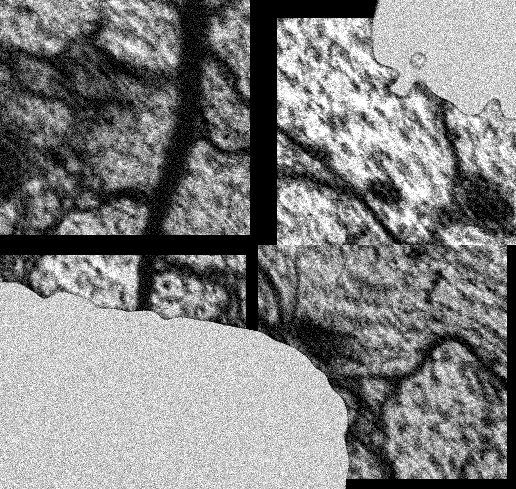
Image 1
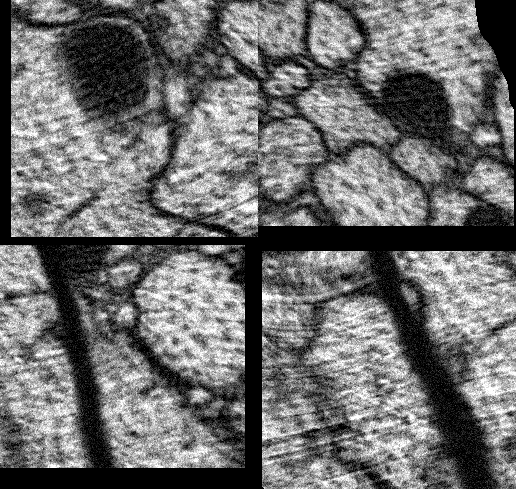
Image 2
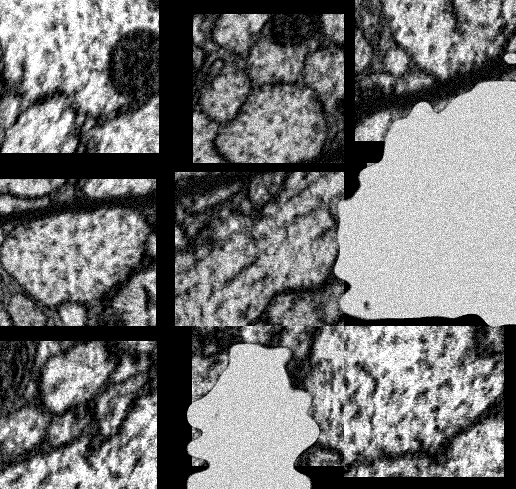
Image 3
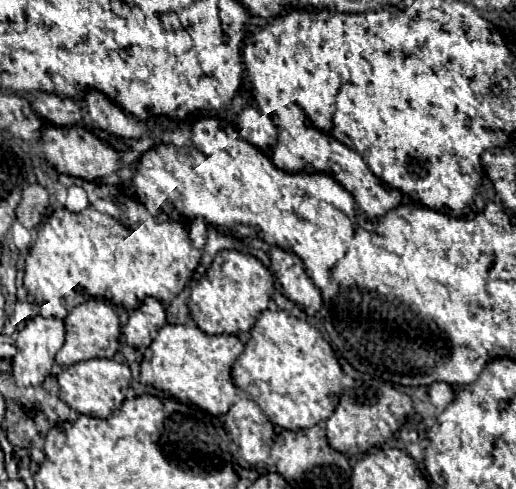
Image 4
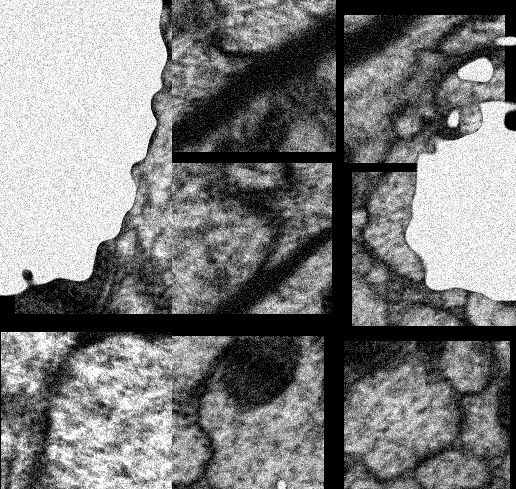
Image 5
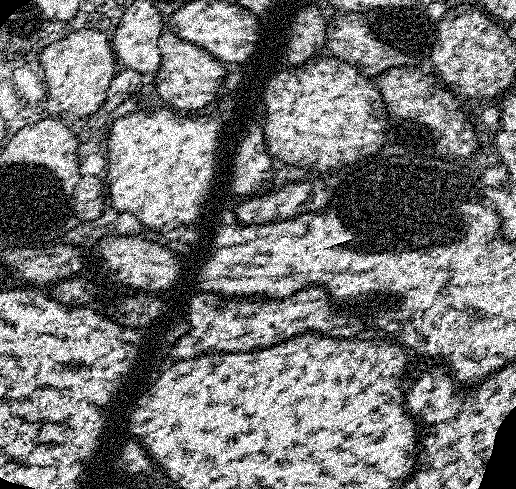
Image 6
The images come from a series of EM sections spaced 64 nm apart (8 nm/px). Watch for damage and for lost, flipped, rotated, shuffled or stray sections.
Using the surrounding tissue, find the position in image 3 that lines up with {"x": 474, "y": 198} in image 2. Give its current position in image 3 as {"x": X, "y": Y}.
{"x": 256, "y": 41}

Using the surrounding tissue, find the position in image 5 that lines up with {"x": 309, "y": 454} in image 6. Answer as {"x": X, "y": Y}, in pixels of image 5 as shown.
{"x": 155, "y": 411}

